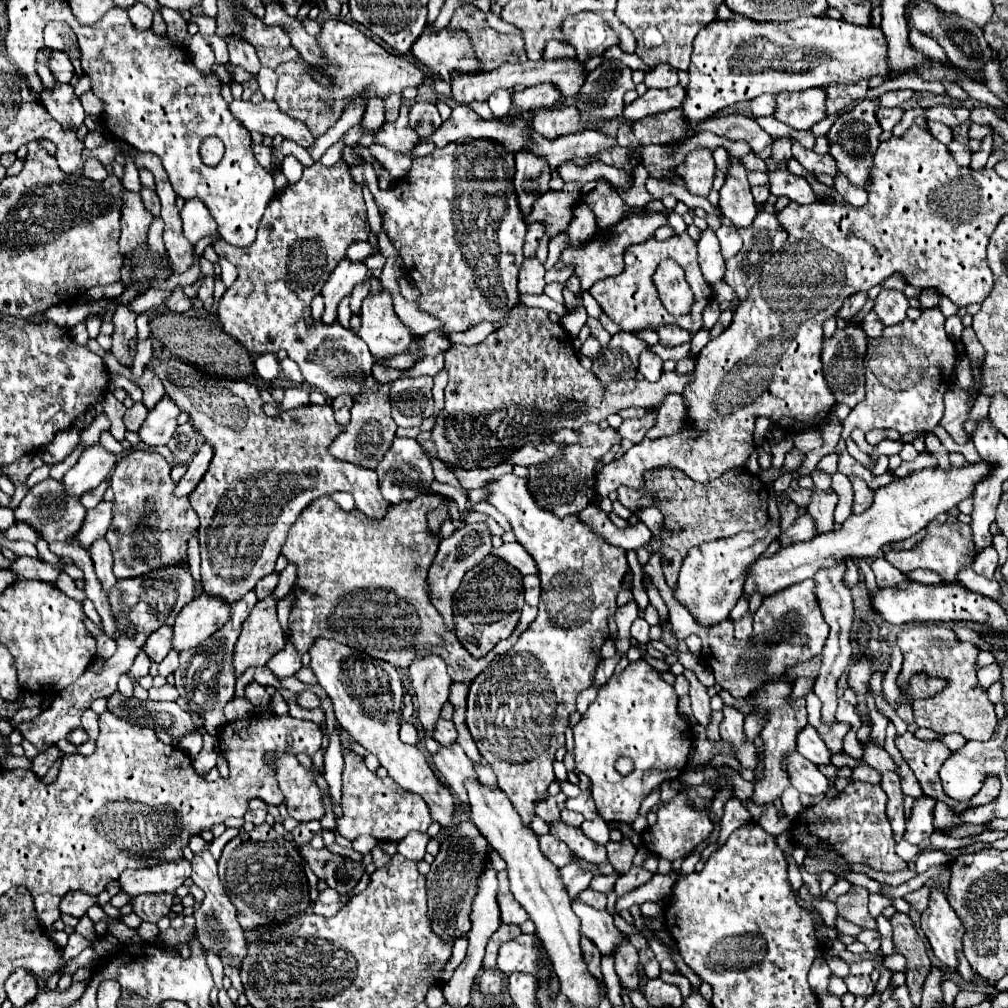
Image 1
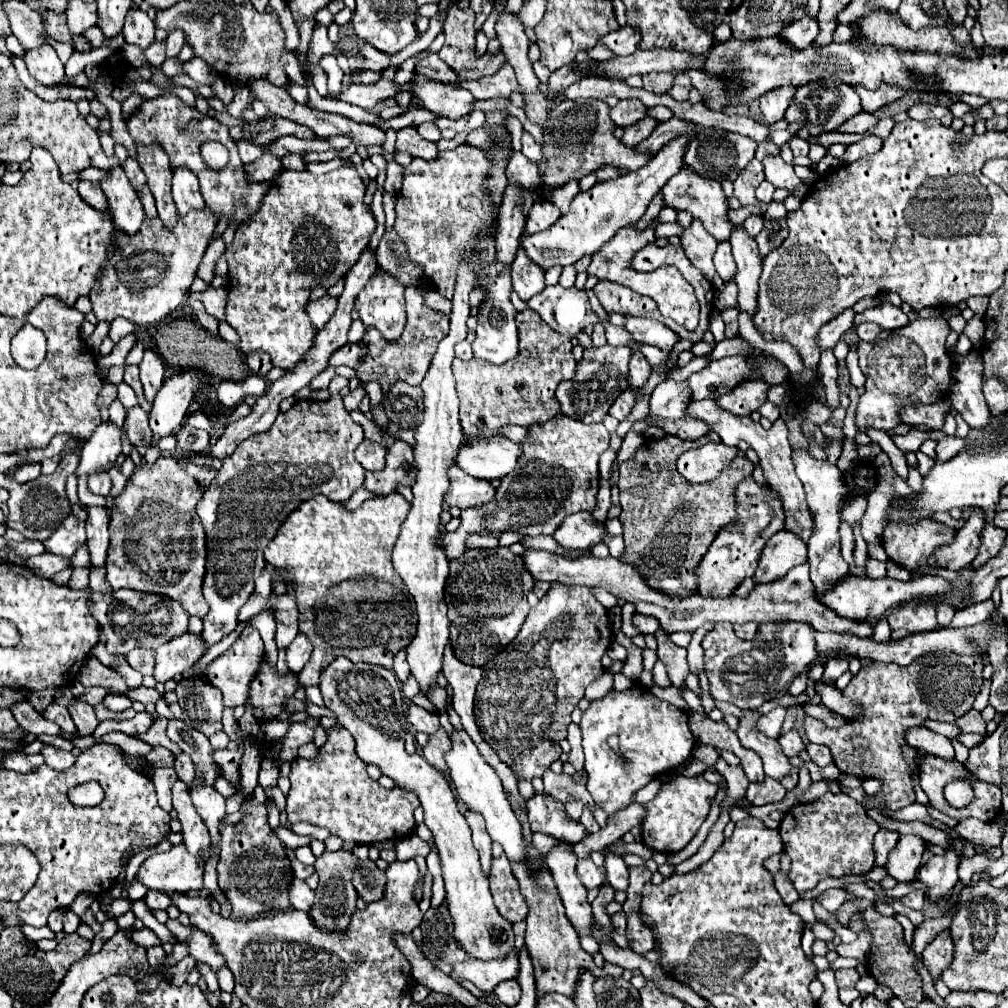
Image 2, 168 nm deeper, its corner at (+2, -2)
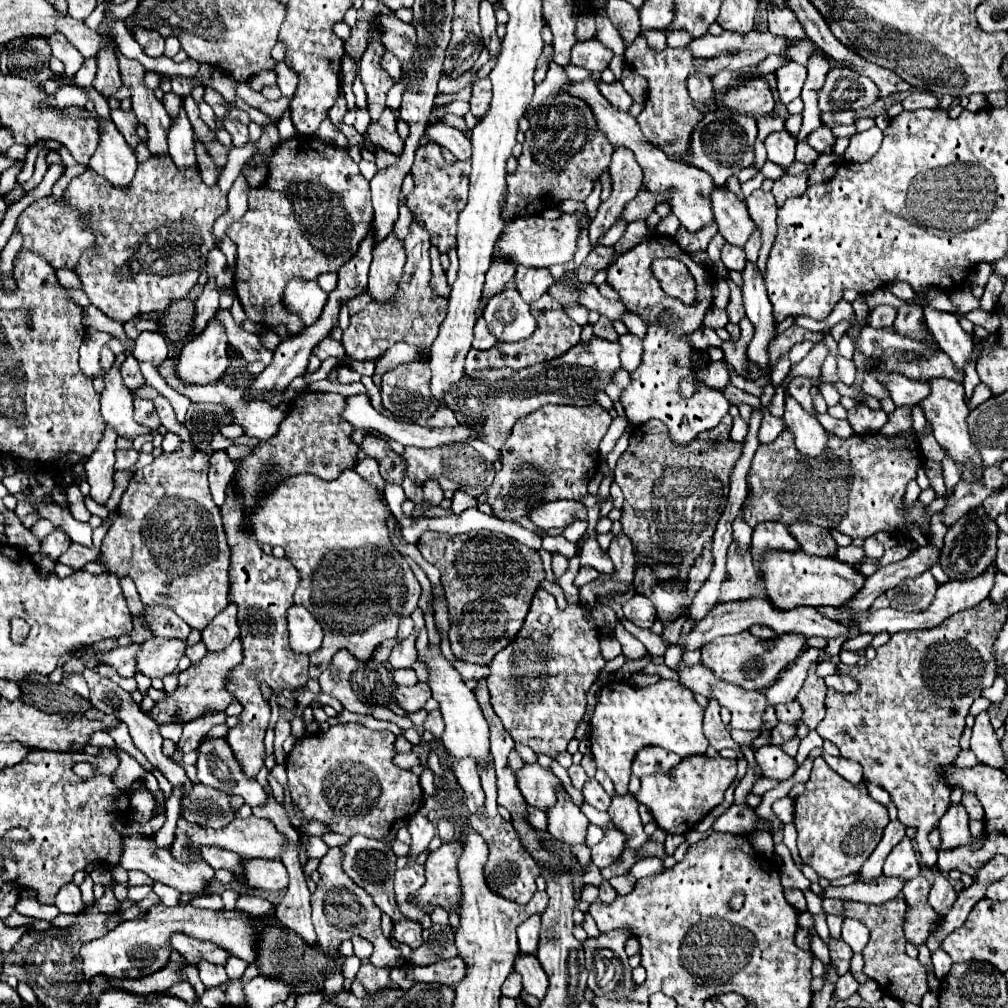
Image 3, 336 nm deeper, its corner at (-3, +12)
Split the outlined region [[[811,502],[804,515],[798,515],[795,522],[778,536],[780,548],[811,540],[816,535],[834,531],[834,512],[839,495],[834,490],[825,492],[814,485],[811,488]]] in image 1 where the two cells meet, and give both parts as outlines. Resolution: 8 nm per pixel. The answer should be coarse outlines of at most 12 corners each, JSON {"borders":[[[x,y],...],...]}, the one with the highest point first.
{"borders":[[[814,485],[806,513],[816,535],[834,531],[839,495]],[[809,514],[778,536],[780,548],[816,537],[816,523]]]}

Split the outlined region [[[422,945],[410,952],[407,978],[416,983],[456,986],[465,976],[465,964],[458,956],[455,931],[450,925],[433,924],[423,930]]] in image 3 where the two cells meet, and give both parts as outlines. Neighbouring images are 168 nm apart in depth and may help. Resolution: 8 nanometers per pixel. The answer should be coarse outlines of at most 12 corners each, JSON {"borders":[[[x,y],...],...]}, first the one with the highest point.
{"borders":[[[433,924],[423,930],[422,945],[409,962],[427,966],[456,958],[455,931]],[[458,955],[427,966],[408,964],[416,983],[456,986],[465,976]]]}

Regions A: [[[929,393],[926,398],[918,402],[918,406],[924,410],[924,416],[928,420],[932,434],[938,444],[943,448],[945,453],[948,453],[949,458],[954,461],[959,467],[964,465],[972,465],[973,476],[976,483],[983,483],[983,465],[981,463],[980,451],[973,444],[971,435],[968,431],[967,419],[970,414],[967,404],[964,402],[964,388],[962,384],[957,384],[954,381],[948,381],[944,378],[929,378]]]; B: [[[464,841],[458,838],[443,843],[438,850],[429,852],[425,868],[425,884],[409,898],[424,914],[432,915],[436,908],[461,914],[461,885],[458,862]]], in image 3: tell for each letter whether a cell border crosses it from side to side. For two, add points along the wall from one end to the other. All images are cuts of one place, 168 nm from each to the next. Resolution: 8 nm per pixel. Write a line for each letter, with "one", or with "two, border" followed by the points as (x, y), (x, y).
A: one
B: one

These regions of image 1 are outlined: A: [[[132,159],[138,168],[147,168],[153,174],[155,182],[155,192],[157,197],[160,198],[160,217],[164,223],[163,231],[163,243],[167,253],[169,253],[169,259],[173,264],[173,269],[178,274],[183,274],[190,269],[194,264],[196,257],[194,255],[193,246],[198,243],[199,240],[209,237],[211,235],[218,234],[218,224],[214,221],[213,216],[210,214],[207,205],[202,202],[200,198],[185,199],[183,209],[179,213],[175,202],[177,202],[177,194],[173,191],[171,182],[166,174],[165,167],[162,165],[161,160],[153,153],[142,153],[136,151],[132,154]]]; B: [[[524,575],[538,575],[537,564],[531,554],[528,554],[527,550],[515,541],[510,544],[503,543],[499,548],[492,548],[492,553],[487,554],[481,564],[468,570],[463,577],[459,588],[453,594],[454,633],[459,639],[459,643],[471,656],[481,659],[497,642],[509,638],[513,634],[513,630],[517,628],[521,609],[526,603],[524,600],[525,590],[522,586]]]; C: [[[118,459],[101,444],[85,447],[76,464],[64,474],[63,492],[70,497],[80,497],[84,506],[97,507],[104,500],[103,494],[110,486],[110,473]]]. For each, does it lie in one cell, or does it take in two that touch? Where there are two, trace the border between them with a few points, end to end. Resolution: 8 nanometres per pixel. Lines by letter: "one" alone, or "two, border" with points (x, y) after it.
A: two, border (180, 213), (183, 235), (193, 245)
B: two, border (491, 553), (507, 561), (523, 575)
C: two, border (108, 479), (106, 478), (79, 496)

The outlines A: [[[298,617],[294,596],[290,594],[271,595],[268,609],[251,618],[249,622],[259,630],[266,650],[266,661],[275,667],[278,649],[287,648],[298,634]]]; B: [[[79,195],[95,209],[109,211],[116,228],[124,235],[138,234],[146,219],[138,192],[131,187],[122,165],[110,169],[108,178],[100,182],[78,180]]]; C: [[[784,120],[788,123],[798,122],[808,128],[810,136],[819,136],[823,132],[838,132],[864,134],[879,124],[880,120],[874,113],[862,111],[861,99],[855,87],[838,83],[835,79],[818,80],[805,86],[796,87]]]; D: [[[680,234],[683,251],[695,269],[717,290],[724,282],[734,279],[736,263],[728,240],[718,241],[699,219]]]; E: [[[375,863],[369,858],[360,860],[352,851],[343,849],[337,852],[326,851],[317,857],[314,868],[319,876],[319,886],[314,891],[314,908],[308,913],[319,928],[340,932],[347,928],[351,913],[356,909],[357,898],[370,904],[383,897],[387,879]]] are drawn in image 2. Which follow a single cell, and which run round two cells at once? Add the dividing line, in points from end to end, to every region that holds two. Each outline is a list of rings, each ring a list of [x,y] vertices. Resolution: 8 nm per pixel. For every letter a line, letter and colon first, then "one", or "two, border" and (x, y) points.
A: two, border (268, 609), (274, 613), (276, 624), (274, 642), (278, 648)
B: two, border (100, 183), (105, 197), (108, 210)
C: two, border (861, 111), (859, 110), (836, 129)
D: two, border (718, 241), (713, 254), (713, 266), (716, 273), (724, 281)
E: two, border (360, 860), (358, 869), (353, 875), (353, 884), (358, 897)

